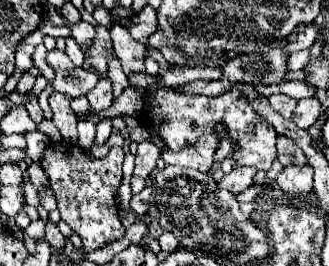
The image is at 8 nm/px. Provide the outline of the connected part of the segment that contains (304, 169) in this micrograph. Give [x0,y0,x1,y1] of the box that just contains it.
[277,166,313,196]

